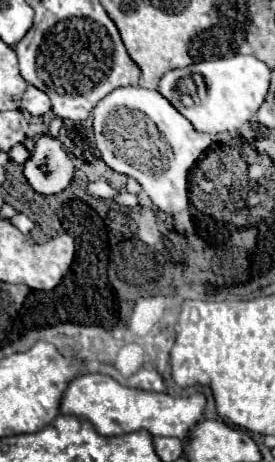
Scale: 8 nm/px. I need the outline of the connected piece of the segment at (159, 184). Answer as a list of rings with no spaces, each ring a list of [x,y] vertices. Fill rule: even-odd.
[[[126,86],[102,98],[92,110],[96,146],[108,168],[132,176],[152,200],[154,208],[178,214],[188,210],[188,174],[212,146],[212,136],[198,132],[158,90]],[[130,112],[140,112],[132,116]],[[142,122],[142,130],[140,124]],[[146,122],[146,130],[144,130]]]

